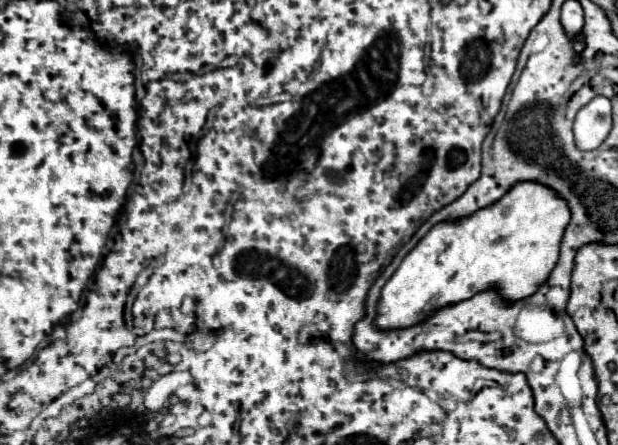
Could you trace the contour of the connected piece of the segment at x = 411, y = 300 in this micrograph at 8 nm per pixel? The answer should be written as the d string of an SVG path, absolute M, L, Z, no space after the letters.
M523 181L513 185L495 205L461 221L435 225L381 289L373 325L381 331L407 329L439 309L487 289L495 289L507 303L533 295L559 259L559 245L569 219L567 203L553 189Z

